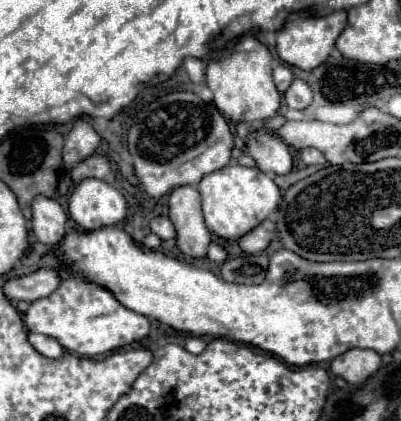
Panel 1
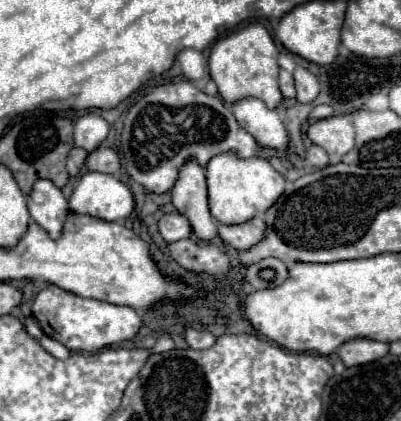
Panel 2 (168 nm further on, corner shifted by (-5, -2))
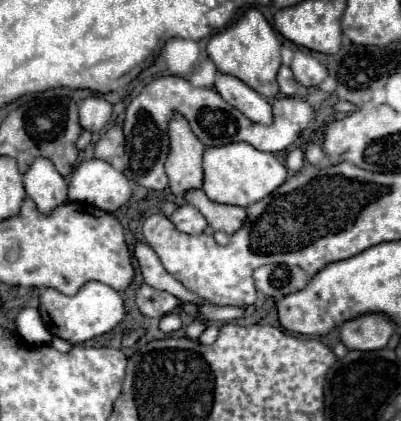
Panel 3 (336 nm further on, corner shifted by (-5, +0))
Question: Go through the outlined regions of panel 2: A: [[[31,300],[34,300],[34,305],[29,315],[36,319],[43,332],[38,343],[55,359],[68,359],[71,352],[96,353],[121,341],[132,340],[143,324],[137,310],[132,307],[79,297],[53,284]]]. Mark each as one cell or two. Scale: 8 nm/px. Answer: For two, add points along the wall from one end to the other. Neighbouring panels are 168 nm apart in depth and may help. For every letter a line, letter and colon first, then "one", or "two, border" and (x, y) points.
A: two, border (43, 334), (45, 333), (61, 342), (71, 351)

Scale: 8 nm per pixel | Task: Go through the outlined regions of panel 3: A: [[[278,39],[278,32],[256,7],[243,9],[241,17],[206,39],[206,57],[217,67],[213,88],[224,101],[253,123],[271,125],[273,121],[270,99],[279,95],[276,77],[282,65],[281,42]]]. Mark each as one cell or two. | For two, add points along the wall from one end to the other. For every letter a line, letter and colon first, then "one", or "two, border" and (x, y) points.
A: two, border (217, 71), (220, 70), (233, 74), (269, 99)

